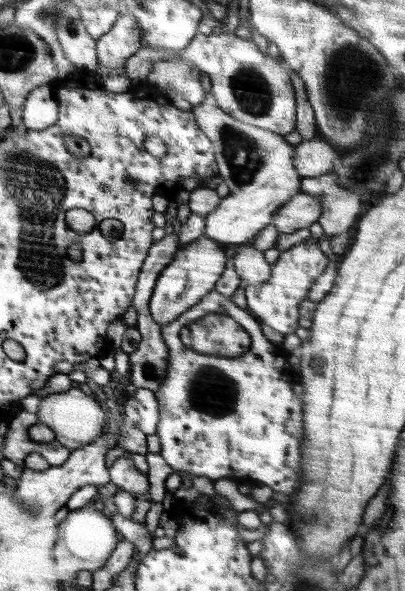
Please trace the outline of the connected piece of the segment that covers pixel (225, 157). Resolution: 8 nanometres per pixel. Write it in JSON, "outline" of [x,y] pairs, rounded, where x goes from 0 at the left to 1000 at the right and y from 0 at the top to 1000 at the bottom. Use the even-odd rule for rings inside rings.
{"outline":[[[519,157],[474,190],[523,239],[538,293],[565,318],[565,328],[541,340],[536,355],[509,367],[501,398],[551,418],[605,415],[672,377],[674,362],[694,349],[741,328],[743,301],[723,283],[726,249],[694,227],[615,212],[556,191]]]}

